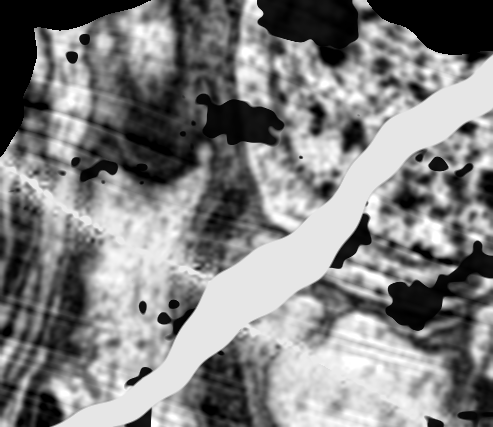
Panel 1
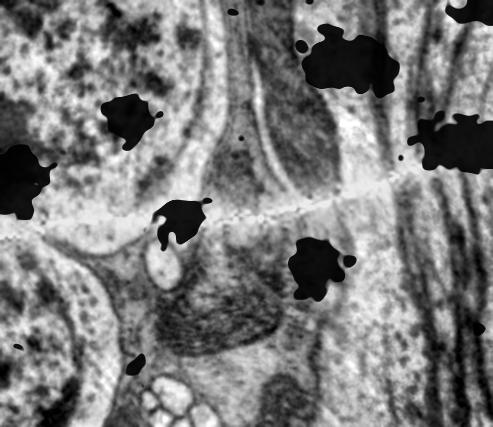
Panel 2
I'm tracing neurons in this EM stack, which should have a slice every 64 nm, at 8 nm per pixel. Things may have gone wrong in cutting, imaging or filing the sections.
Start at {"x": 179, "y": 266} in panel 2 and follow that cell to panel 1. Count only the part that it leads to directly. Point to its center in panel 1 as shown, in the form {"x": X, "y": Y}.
{"x": 282, "y": 321}

